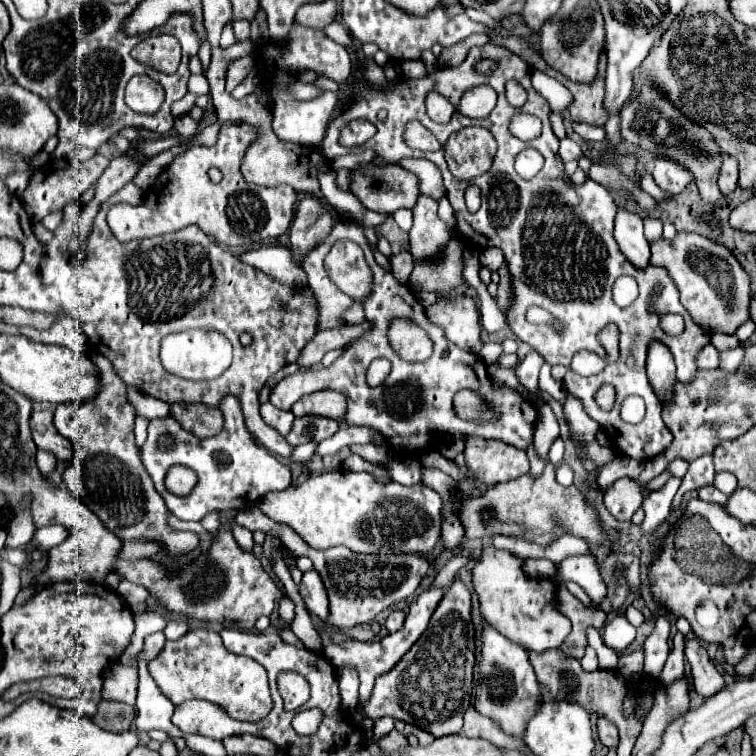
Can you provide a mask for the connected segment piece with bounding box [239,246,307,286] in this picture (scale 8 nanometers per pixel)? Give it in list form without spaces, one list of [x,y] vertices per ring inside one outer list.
[[[263,246],[263,248],[255,248],[249,250],[245,254],[239,256],[243,262],[253,264],[255,268],[263,268],[263,272],[271,274],[275,280],[285,282],[287,286],[305,286],[307,284],[307,276],[305,272],[297,266],[293,266],[295,262],[291,260],[289,248],[283,246]]]

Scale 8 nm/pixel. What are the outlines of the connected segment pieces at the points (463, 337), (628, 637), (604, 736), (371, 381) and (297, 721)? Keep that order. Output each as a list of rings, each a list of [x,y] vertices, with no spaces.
[[[461,294],[461,296],[439,296],[437,302],[427,308],[429,320],[445,330],[445,336],[453,340],[461,350],[479,354],[481,350],[481,324],[479,324],[479,310],[475,300]]]
[[[623,616],[623,618],[613,618],[607,622],[603,632],[603,642],[616,651],[623,651],[635,639],[635,636],[636,628]]]
[[[599,718],[597,730],[599,730],[599,740],[603,742],[603,746],[617,748],[617,744],[619,744],[619,732],[617,732],[617,726],[613,722],[609,722],[605,718]]]
[[[384,358],[373,360],[366,373],[366,381],[368,385],[377,387],[383,384],[389,375],[390,370],[391,363],[389,360]]]
[[[307,708],[297,712],[297,716],[293,718],[293,728],[301,736],[311,736],[317,732],[321,720],[323,720],[323,714],[319,708]]]

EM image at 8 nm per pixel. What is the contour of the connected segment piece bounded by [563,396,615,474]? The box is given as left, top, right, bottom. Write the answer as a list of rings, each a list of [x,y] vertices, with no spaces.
[[[567,396],[565,398],[563,414],[565,414],[567,426],[569,426],[569,436],[571,436],[573,444],[575,444],[579,460],[591,460],[591,462],[595,462],[597,474],[599,474],[601,466],[607,464],[607,462],[611,462],[615,458],[615,452],[611,448],[601,446],[597,442],[597,438],[595,438],[597,430],[599,430],[599,424],[593,422],[585,414],[581,400],[577,400],[575,396]]]

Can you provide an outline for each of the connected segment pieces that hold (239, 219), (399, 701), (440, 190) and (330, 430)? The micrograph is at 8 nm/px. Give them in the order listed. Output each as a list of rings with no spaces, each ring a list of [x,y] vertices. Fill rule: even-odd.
[[[223,124],[217,144],[211,148],[199,146],[177,156],[157,176],[153,188],[145,192],[141,206],[115,204],[107,214],[107,224],[121,242],[153,238],[167,232],[177,232],[187,224],[197,224],[207,236],[229,248],[247,250],[253,244],[277,238],[287,232],[293,220],[293,208],[297,204],[297,192],[291,186],[263,188],[243,180],[239,166],[253,140],[257,140],[259,128],[251,124]],[[217,166],[223,172],[223,182],[211,184],[207,170]]]
[[[455,580],[443,600],[439,602],[435,614],[431,616],[429,628],[421,634],[421,638],[409,648],[409,652],[399,660],[395,668],[391,668],[385,676],[381,676],[381,684],[375,686],[371,698],[363,706],[363,712],[373,720],[391,716],[395,720],[409,722],[417,728],[427,730],[435,738],[459,734],[463,728],[463,716],[471,706],[473,696],[473,668],[475,668],[475,626],[471,620],[471,592],[461,580]]]
[[[405,158],[399,164],[419,178],[419,188],[424,195],[431,196],[435,200],[445,196],[441,172],[429,160],[425,160],[425,158]]]
[[[303,416],[295,418],[291,432],[287,434],[287,442],[291,446],[299,446],[305,442],[321,442],[333,436],[339,430],[339,422],[325,416]]]

